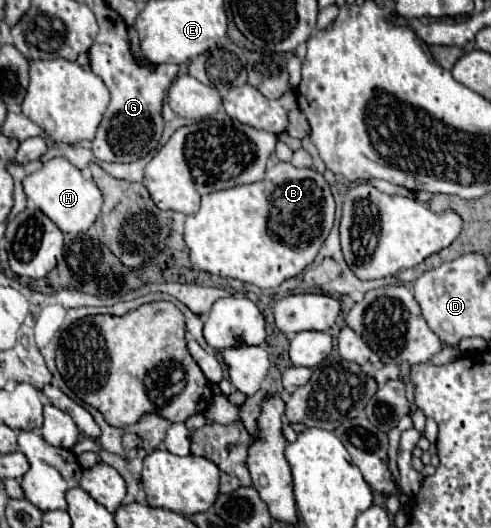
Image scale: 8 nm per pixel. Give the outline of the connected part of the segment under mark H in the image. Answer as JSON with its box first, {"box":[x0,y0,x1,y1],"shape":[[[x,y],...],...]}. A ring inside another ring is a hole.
{"box":[23,157,103,233],"shape":[[[53,157],[49,161],[45,161],[41,165],[41,169],[37,169],[35,173],[31,173],[23,179],[23,189],[25,189],[25,195],[49,219],[53,219],[53,223],[57,223],[57,227],[63,233],[87,231],[95,223],[95,219],[103,207],[103,195],[101,195],[99,187],[93,183],[93,179],[85,179],[83,173],[65,157]]]}

